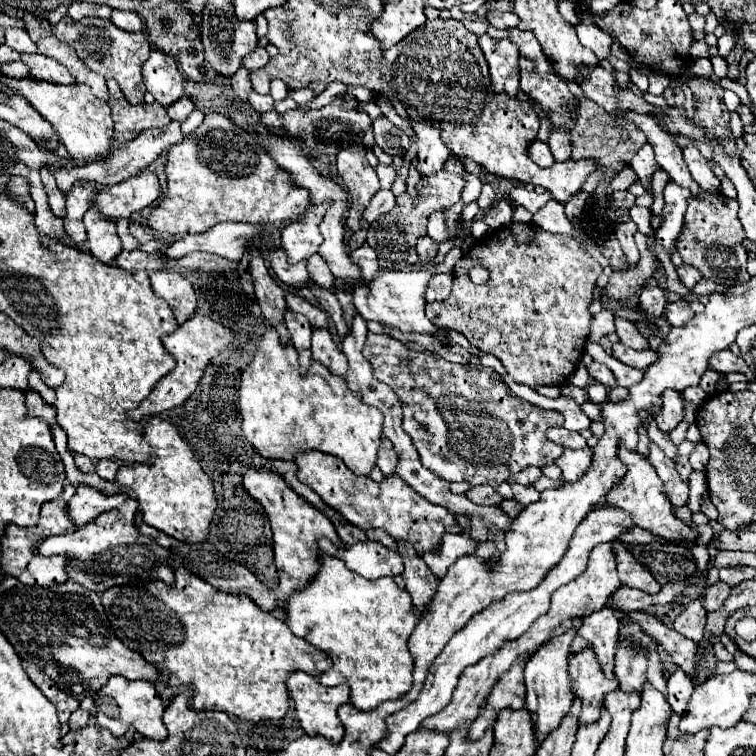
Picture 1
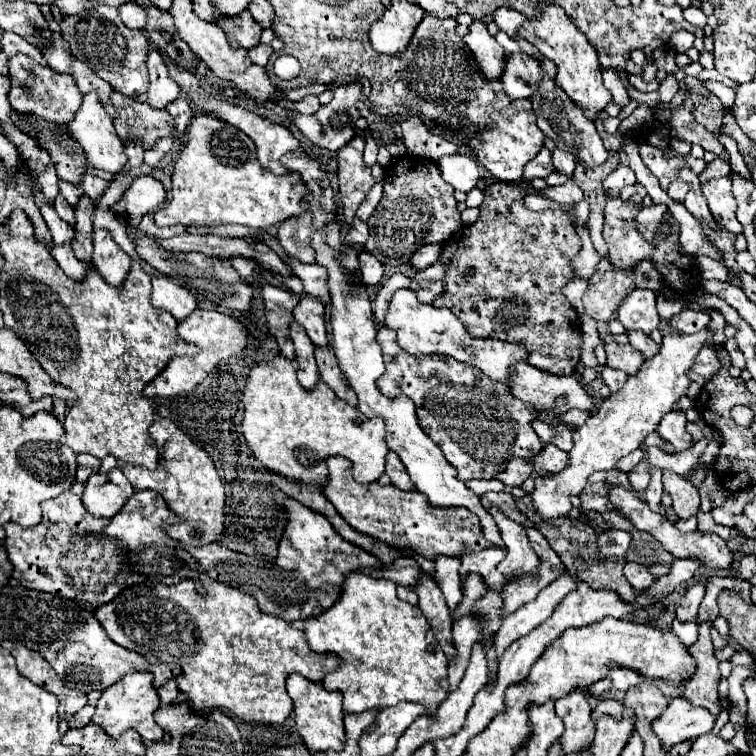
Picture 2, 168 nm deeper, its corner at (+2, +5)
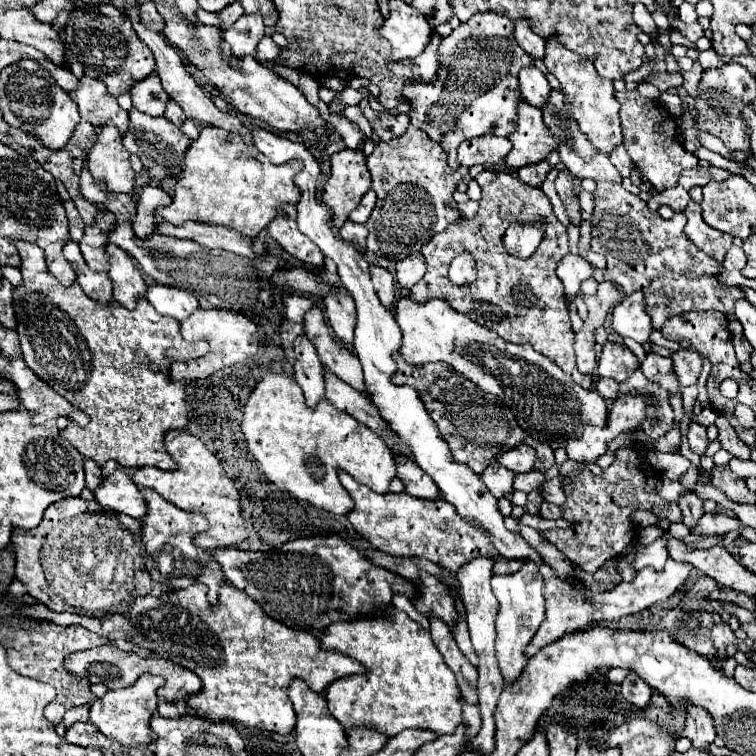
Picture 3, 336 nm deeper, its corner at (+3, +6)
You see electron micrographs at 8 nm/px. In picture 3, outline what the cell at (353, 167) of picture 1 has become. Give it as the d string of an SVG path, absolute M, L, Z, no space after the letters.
M343 149L331 155L331 177L325 183L321 201L333 213L333 225L341 227L349 213L369 191L371 177L367 173L363 149Z

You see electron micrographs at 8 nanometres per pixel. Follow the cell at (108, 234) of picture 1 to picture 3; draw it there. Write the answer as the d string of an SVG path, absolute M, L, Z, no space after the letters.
M107 245L107 257L111 263L109 277L113 279L113 299L125 309L133 311L137 301L145 297L145 279L141 271L133 265L131 257L117 245Z

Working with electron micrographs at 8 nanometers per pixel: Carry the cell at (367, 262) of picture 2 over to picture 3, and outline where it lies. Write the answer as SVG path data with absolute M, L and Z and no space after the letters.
M371 267L371 279L373 279L373 285L375 285L375 291L381 299L381 303L389 309L389 311L395 311L395 285L393 285L393 275L381 267Z

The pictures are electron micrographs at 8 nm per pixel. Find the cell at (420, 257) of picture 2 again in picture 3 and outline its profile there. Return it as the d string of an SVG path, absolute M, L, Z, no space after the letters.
M419 251L411 253L403 261L399 261L395 267L395 279L405 289L413 287L419 279L423 279L423 273L425 273L425 261Z

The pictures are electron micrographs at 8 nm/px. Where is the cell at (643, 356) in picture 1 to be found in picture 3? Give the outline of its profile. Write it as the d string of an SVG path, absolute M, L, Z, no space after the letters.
M605 343L597 361L597 373L601 377L611 377L615 381L625 381L637 367L635 355L619 343Z

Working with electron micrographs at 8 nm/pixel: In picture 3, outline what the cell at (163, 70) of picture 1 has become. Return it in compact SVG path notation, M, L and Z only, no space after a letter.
M153 73L147 79L135 83L131 87L129 95L133 99L133 107L139 109L145 115L151 115L151 117L163 115L163 109L169 101L167 93L163 93L163 87L161 87L161 81L159 81L157 73Z

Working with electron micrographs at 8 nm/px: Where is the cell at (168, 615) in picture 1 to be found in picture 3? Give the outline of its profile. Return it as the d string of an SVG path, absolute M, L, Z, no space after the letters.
M191 585L187 589L169 593L171 601L163 597L139 597L133 601L131 609L119 617L119 615L105 615L105 617L81 617L75 613L55 613L41 603L18 607L15 613L29 615L36 619L55 621L59 625L81 625L101 637L107 637L111 643L117 639L137 643L139 647L149 649L155 657L171 659L177 665L183 665L185 669L191 669L193 673L199 675L203 681L201 693L195 697L187 699L187 705L191 711L203 719L209 721L231 721L231 723L241 723L245 727L255 727L255 729L267 729L275 731L279 735L289 735L296 725L296 714L289 697L287 697L287 687L293 679L303 679L309 689L315 693L323 693L329 683L347 677L347 675L357 675L357 673L367 673L367 669L361 667L359 661L351 657L343 657L341 653L331 653L321 649L319 639L309 635L307 631L295 631L291 627L285 627L283 623L271 619L265 615L265 611L251 601L249 595L243 591L223 585L219 591L219 601L217 605L211 605L207 601L207 587L205 585Z

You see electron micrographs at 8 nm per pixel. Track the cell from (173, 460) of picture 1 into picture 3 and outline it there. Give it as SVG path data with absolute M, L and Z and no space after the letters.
M169 431L165 439L165 447L169 455L177 463L177 471L157 471L151 467L141 467L135 471L133 481L137 485L149 487L157 491L165 501L173 503L175 507L191 513L201 513L209 519L211 527L207 533L201 533L201 537L195 537L195 543L201 549L225 549L235 547L247 539L247 527L245 519L241 515L241 503L239 503L239 489L233 485L233 481L223 473L219 459L203 445L201 439L193 437L187 431Z

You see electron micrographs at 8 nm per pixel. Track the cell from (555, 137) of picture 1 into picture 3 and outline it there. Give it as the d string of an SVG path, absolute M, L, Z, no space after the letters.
M559 173L559 177L555 179L555 187L557 187L557 195L565 205L565 211L569 215L569 221L573 225L581 225L581 213L579 213L579 199L575 193L575 185L573 185L573 177L571 173Z

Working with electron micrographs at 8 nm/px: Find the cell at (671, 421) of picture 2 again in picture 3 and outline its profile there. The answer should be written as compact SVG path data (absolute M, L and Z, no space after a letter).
M691 423L689 425L689 433L687 433L687 441L689 441L689 447L693 453L697 455L703 455L707 445L709 445L709 439L707 439L707 429L699 423Z

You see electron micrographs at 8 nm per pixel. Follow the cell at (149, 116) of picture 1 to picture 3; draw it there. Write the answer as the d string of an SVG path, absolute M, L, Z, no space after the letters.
M131 109L129 117L131 117L131 123L129 123L127 135L123 137L123 145L129 153L139 155L149 177L153 181L163 181L167 177L181 175L185 151L189 149L191 139L187 135L183 135L179 127L171 125L171 121L167 121L165 117L147 117L145 113L139 113L137 109Z

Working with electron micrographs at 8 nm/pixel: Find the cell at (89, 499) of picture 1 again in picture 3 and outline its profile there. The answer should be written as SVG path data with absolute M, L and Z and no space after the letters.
M117 469L107 479L103 479L103 483L95 489L95 499L101 507L125 513L135 519L147 515L143 495L125 469Z

